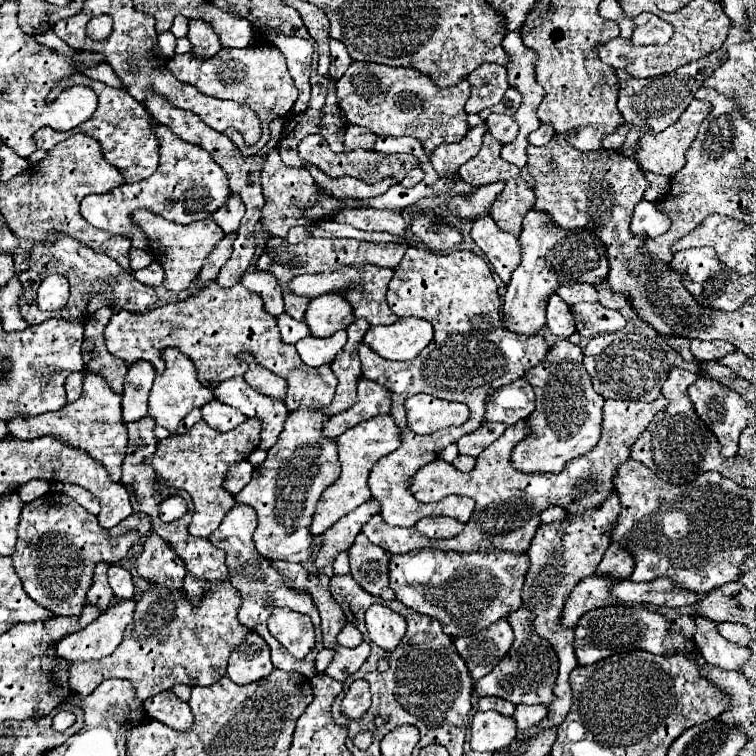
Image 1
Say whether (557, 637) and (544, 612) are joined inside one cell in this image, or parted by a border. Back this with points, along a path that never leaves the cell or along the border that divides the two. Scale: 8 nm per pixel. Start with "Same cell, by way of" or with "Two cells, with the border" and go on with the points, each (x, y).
Same cell, by way of (544, 630)

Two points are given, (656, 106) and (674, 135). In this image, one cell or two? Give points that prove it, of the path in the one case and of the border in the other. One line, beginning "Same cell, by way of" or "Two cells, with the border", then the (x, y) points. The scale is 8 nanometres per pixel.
Two cells, with the border (636, 149), (639, 138), (644, 131), (659, 133), (666, 130), (667, 126), (674, 124), (679, 119), (679, 116), (683, 115), (690, 101)

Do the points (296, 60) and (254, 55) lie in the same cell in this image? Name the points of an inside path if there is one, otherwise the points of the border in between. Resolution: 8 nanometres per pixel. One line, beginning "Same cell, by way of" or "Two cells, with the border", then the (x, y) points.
Two cells, with the border (269, 44), (276, 46), (283, 53), (289, 74), (298, 90), (298, 98), (290, 111), (291, 115)

